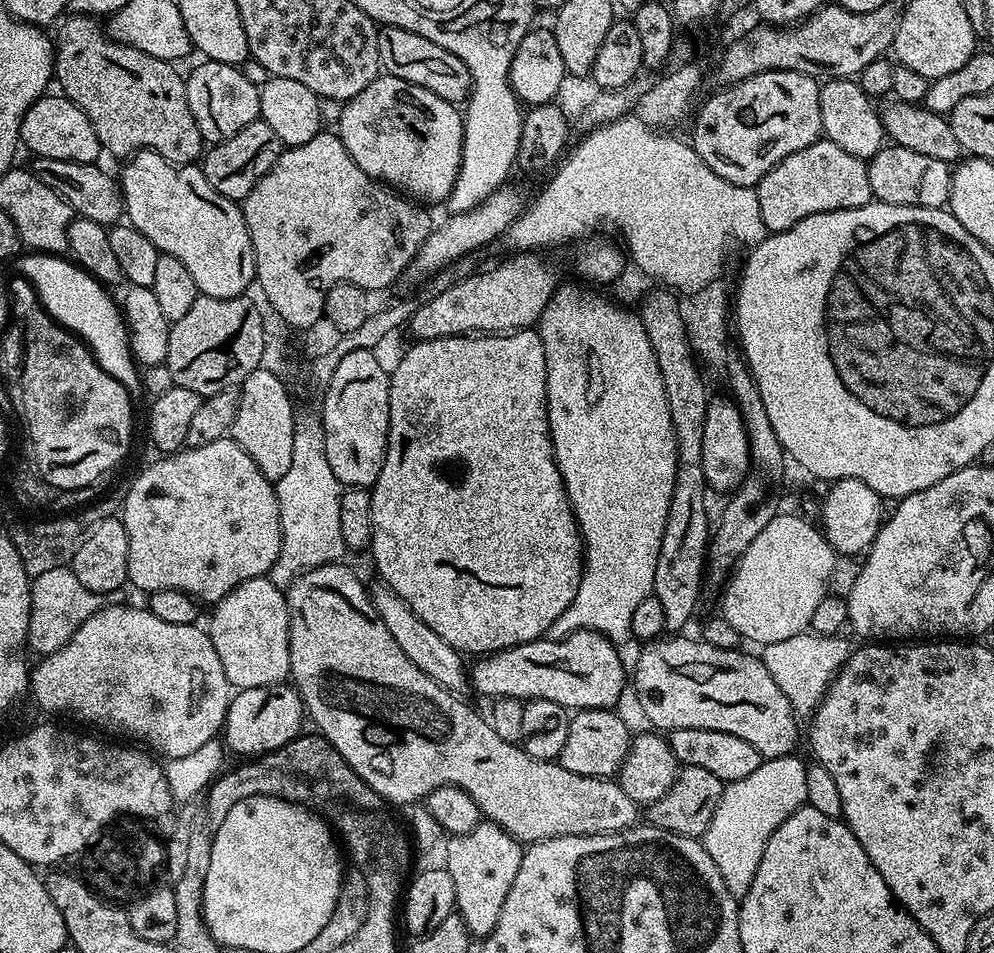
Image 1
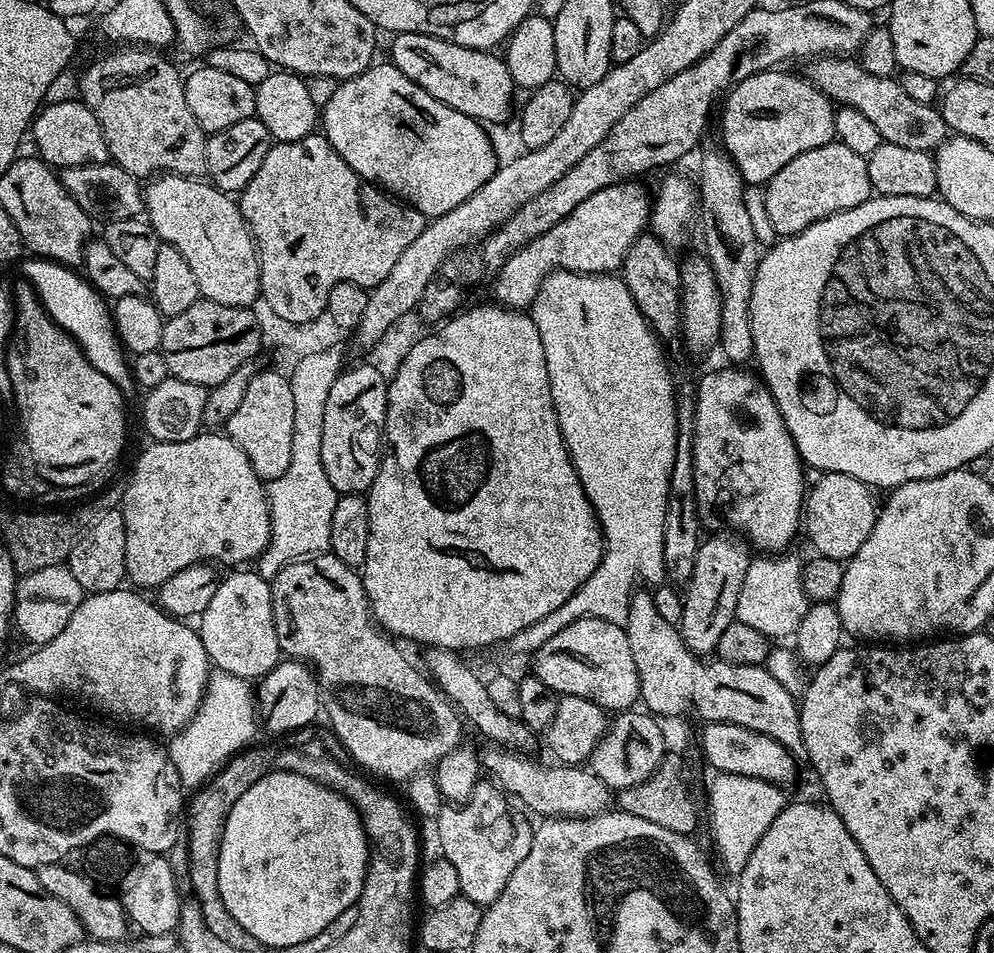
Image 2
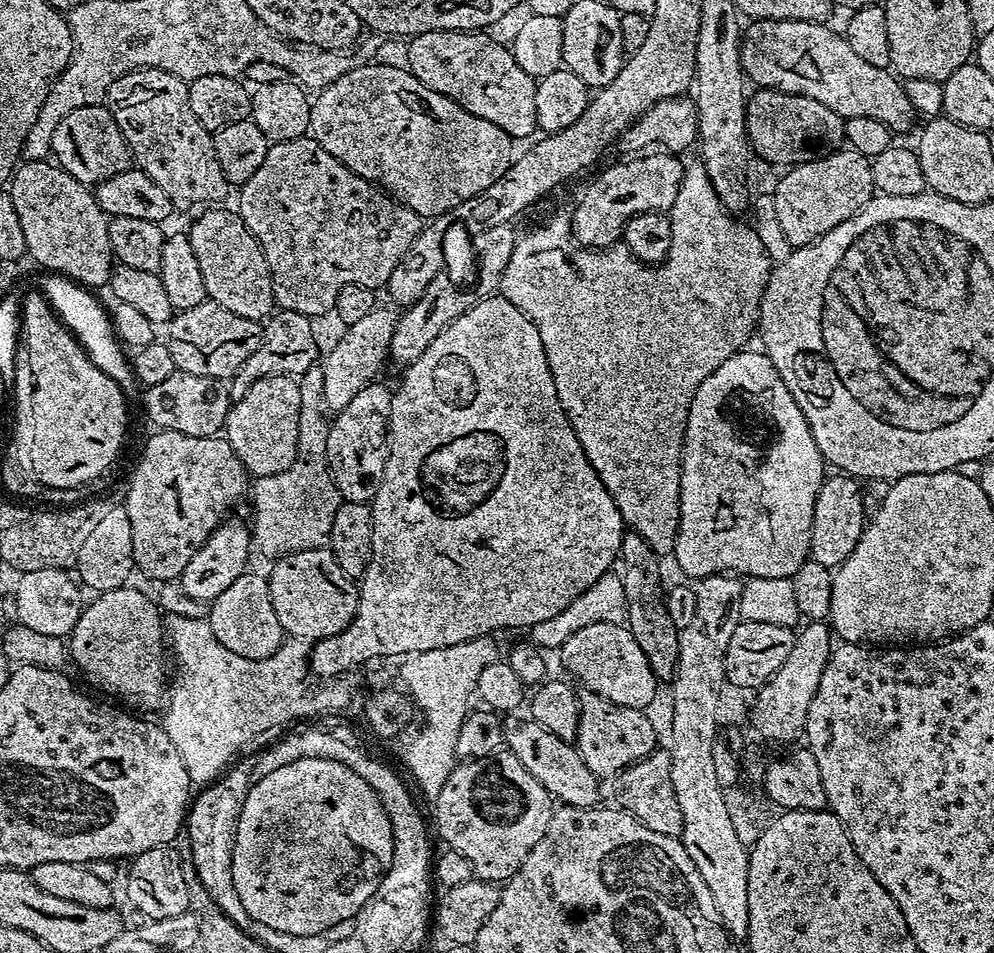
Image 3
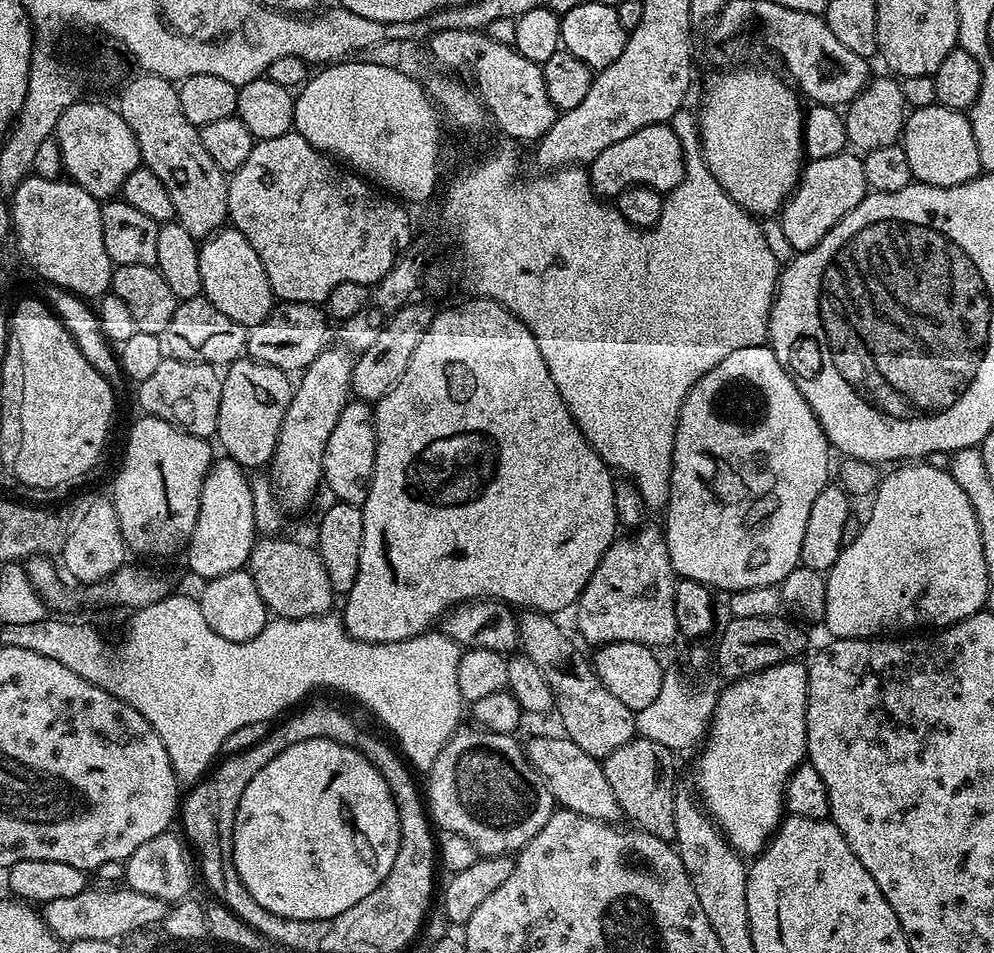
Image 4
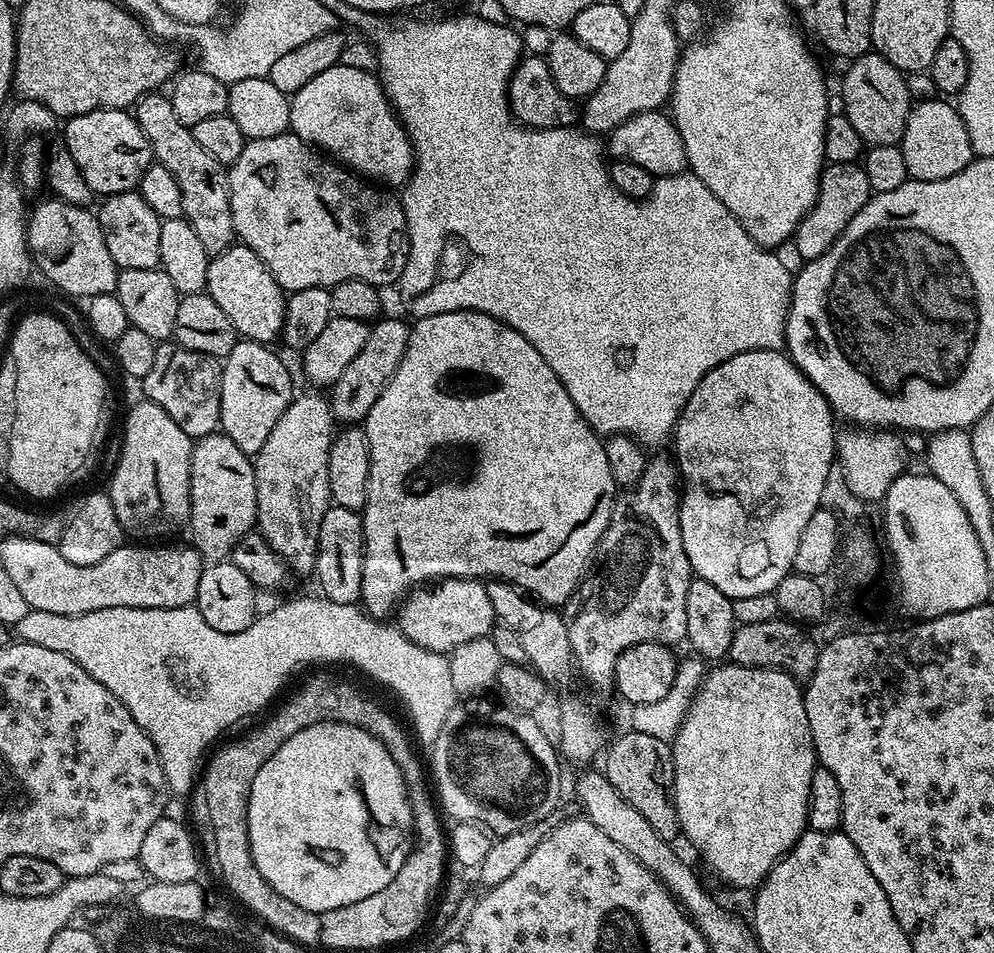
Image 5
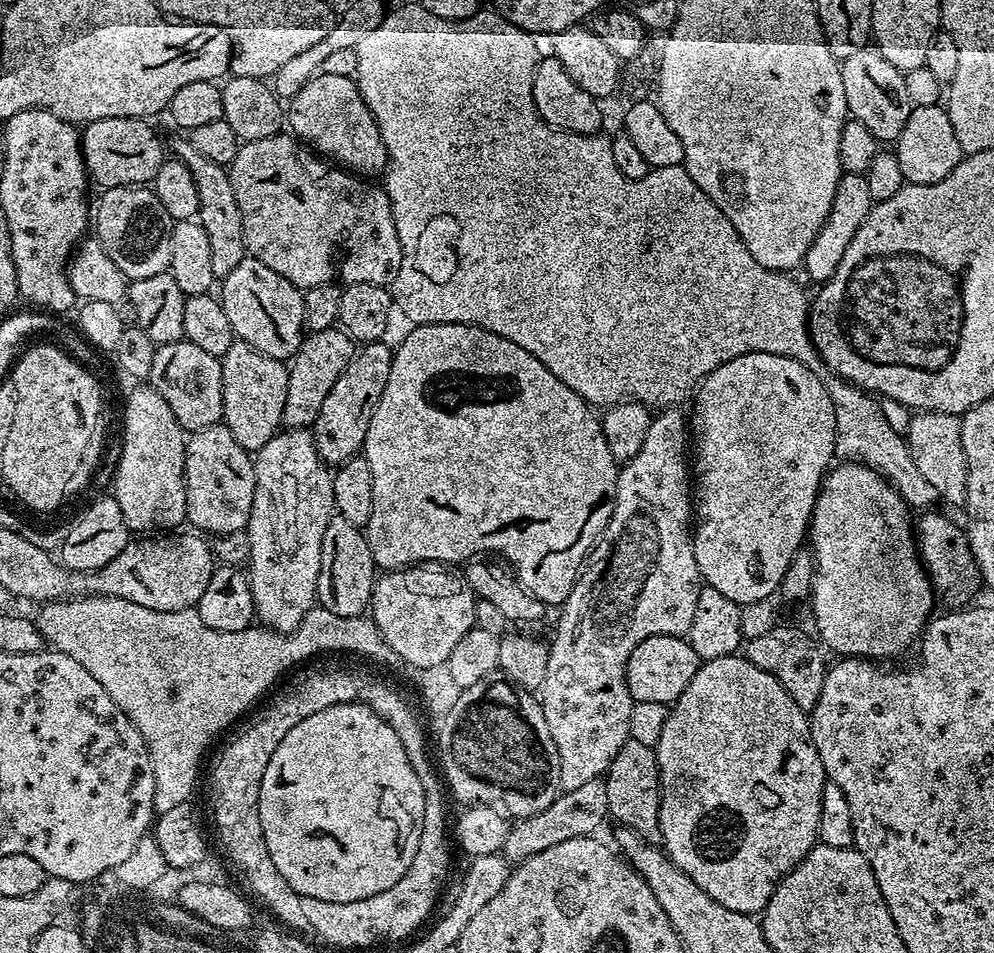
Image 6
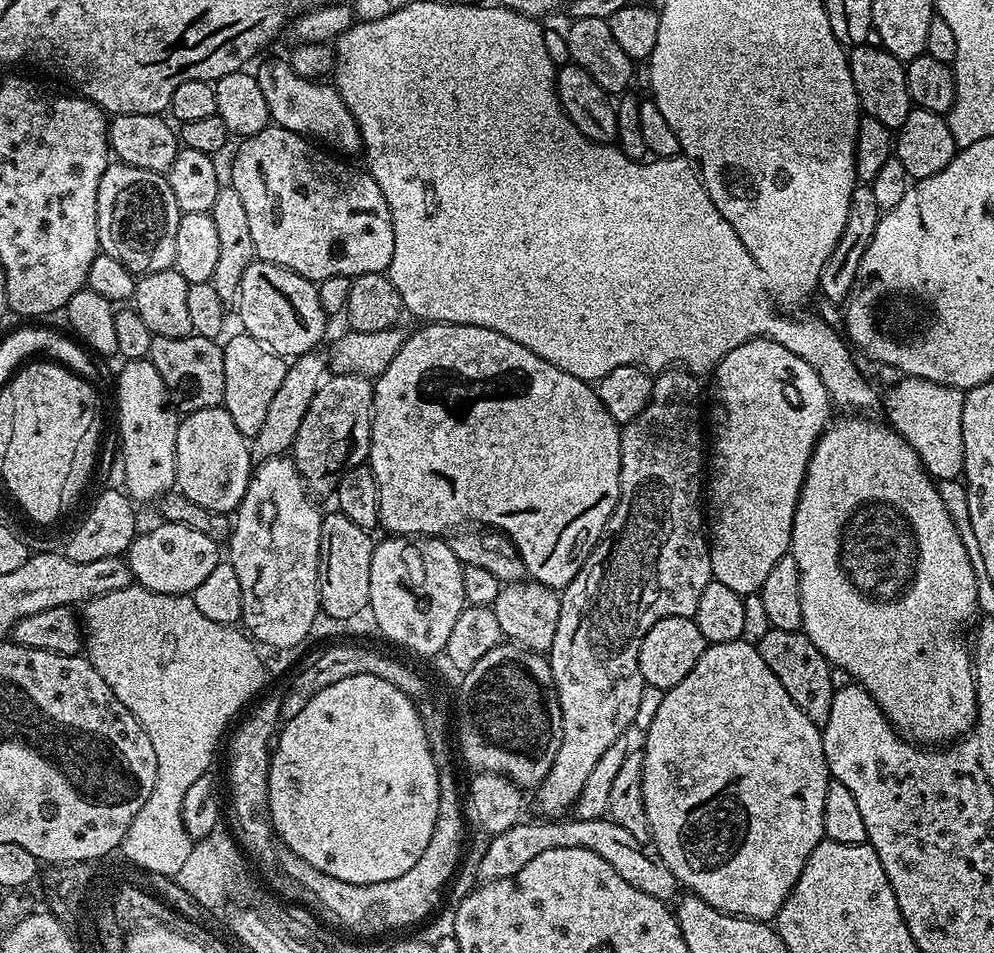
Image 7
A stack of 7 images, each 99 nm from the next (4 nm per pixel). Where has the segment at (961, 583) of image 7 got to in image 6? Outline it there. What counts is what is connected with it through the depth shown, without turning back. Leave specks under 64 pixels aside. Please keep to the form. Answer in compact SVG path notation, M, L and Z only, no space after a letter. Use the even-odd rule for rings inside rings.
M840 462L840 465L838 464L829 467L824 479L820 481L820 492L816 496L816 505L812 511L812 523L810 525L810 551L814 561L810 603L812 602L812 616L816 619L817 629L815 628L815 631L818 633L819 639L829 649L832 647L834 651L840 652L836 654L865 658L896 656L899 652L907 650L911 640L913 643L919 637L920 633L924 631L926 621L933 615L932 592L934 593L934 585L918 551L918 540L914 535L914 520L908 517L909 505L897 491L895 485L889 483L875 468L870 468L867 464L859 462Z

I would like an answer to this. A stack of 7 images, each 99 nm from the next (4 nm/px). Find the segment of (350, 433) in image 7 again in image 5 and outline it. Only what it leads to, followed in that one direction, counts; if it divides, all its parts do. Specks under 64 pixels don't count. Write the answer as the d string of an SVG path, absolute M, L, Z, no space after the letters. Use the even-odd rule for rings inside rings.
M380 318L371 325L368 341L361 352L342 371L342 376L330 388L330 403L333 417L341 425L356 426L366 418L370 406L378 402L378 394L390 382L390 378L398 370L408 345L409 325L400 320L384 320Z

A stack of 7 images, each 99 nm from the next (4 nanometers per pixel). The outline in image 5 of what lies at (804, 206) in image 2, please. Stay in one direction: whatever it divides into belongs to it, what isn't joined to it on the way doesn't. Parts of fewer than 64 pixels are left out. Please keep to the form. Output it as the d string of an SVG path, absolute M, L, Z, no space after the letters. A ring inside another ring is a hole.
M828 164L820 174L818 196L814 206L802 218L796 227L794 245L801 261L807 262L818 258L822 253L832 247L832 243L840 237L842 230L850 226L850 218L866 206L869 196L873 195L870 178L866 178L863 167L854 164Z

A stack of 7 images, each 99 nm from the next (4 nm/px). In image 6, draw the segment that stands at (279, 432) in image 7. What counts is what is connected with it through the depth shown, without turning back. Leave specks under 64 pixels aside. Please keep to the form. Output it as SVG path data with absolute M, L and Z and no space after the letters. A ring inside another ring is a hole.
M338 326L305 335L288 366L286 404L283 406L281 419L285 427L309 427L316 420L323 399L355 353L355 341Z

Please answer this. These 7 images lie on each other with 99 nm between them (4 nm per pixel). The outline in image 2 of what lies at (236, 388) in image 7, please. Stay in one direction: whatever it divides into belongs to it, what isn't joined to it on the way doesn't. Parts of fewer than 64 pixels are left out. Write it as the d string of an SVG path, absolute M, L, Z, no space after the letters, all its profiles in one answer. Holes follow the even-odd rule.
M257 371L256 375L250 378L250 386L246 386L246 395L242 397L242 402L234 414L230 414L226 425L226 434L237 446L246 454L254 474L258 474L260 479L269 482L278 479L286 473L286 468L290 466L294 421L294 401L293 391L289 377L283 372Z

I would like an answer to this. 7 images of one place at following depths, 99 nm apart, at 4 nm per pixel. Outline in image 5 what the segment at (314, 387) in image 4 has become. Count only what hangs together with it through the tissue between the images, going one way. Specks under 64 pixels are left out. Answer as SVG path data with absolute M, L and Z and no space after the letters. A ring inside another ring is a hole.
M310 390L305 396L297 395L288 409L274 422L270 438L262 442L262 450L255 453L256 469L256 524L264 540L284 559L293 573L311 573L314 568L314 549L318 546L318 534L322 518L332 504L330 494L330 474L328 473L328 455L334 435L334 417L327 395L319 396L319 391Z

